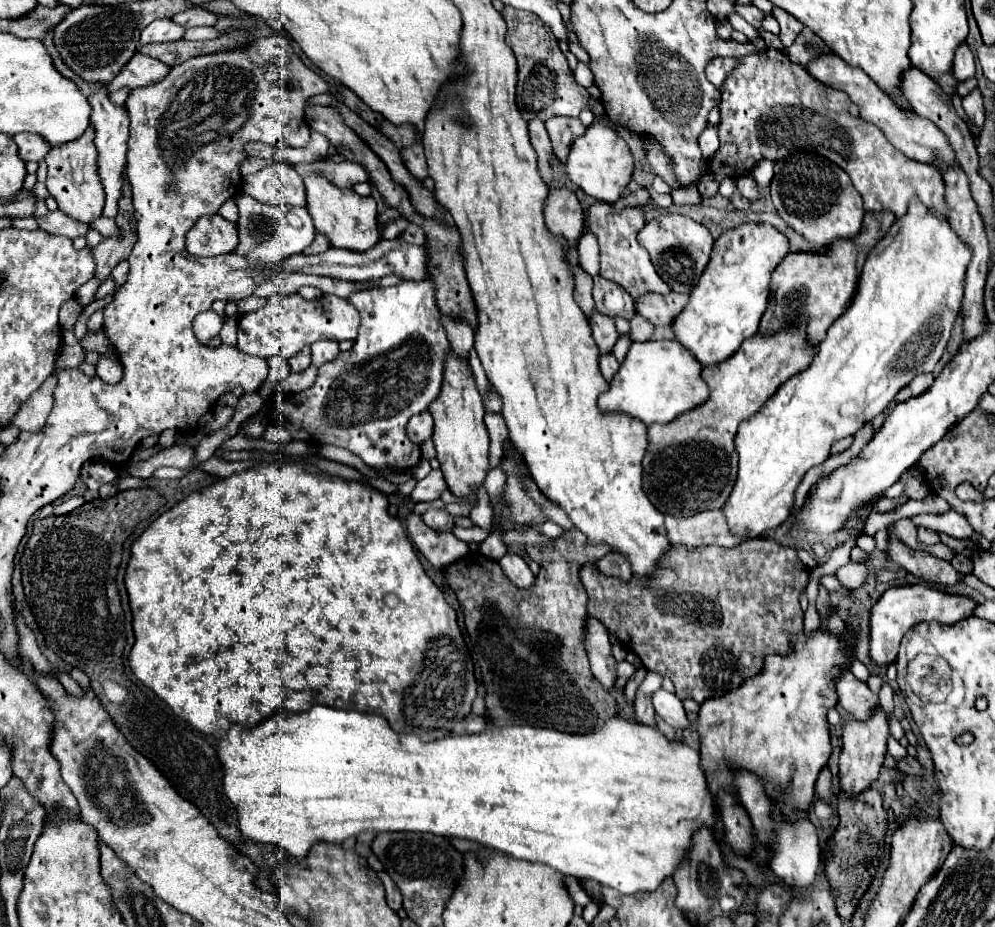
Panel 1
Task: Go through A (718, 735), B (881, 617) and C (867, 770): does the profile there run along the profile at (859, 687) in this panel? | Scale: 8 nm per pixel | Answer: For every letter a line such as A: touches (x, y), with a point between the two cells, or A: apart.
A: touches (835, 684)
B: apart
C: touches (867, 718)

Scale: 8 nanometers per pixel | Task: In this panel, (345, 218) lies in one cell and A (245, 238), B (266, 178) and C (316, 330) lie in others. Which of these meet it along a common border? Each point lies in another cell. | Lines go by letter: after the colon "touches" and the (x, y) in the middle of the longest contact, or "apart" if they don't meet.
A: touches (311, 217)
B: touches (305, 192)
C: apart

